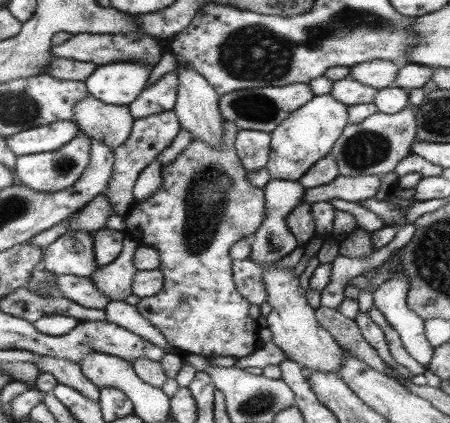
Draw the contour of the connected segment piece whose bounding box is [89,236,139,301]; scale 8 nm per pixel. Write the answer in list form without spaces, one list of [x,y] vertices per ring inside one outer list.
[[[125,236],[117,258],[89,274],[95,289],[109,297],[109,300],[123,301],[131,294],[131,282],[136,271],[131,260],[138,245],[133,239]]]

